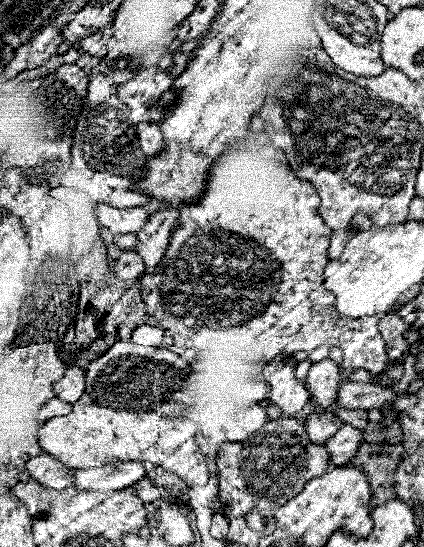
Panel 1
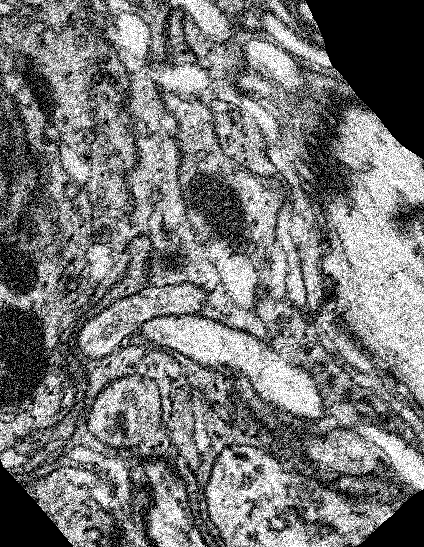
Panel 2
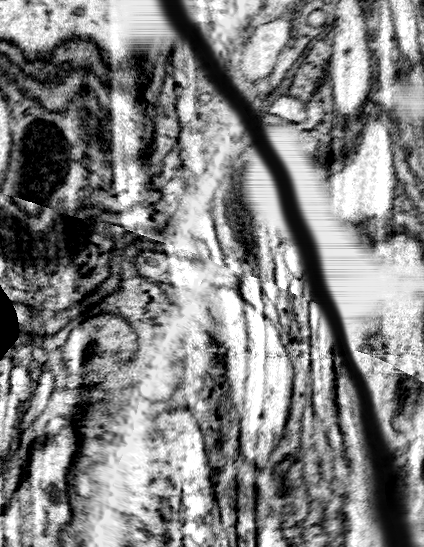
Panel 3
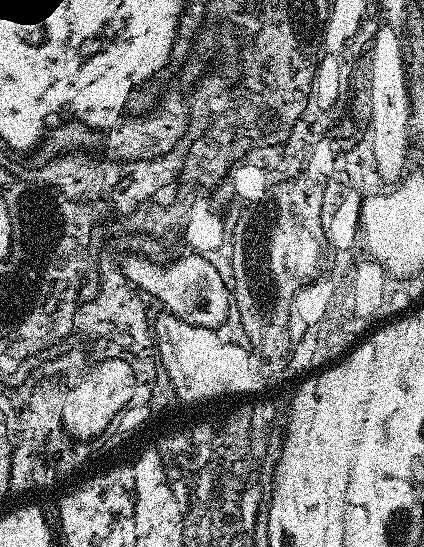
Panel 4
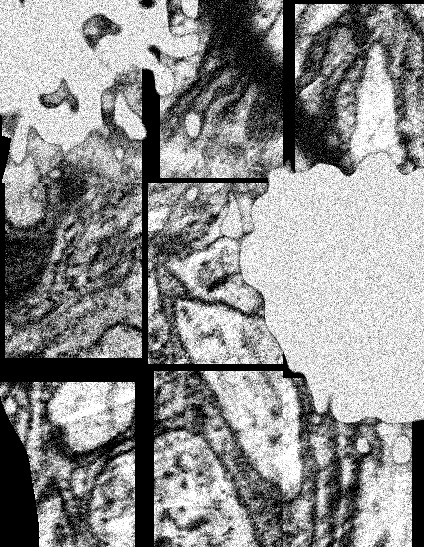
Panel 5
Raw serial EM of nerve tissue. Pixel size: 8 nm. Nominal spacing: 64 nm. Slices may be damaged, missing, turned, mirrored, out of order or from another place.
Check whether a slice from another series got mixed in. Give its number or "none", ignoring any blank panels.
1

